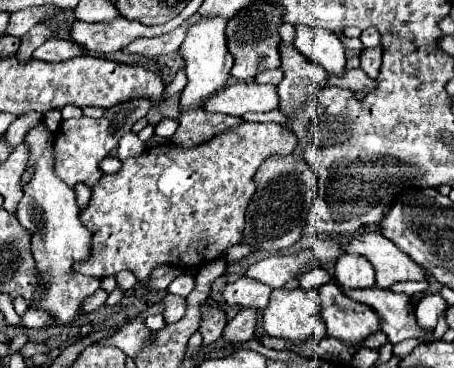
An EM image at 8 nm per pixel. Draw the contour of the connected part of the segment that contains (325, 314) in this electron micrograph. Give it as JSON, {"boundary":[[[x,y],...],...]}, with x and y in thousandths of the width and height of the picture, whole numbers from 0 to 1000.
{"boundary":[[[718,769],[700,785],[709,818],[709,867],[722,894],[722,916],[749,921],[762,943],[784,954],[811,910],[837,899],[837,861],[819,834],[767,813],[736,769]]]}

